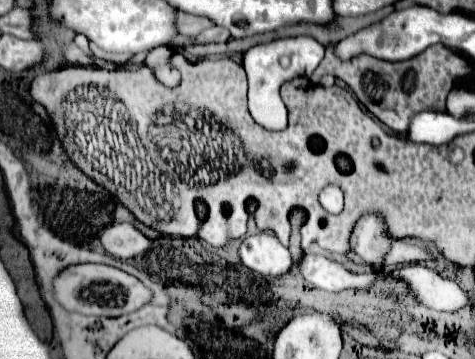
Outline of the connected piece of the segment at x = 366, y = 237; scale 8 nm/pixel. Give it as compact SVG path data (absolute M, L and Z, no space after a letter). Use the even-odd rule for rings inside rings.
M366 211L352 229L350 251L374 271L382 271L394 241L396 239L388 233L386 219L378 211Z

